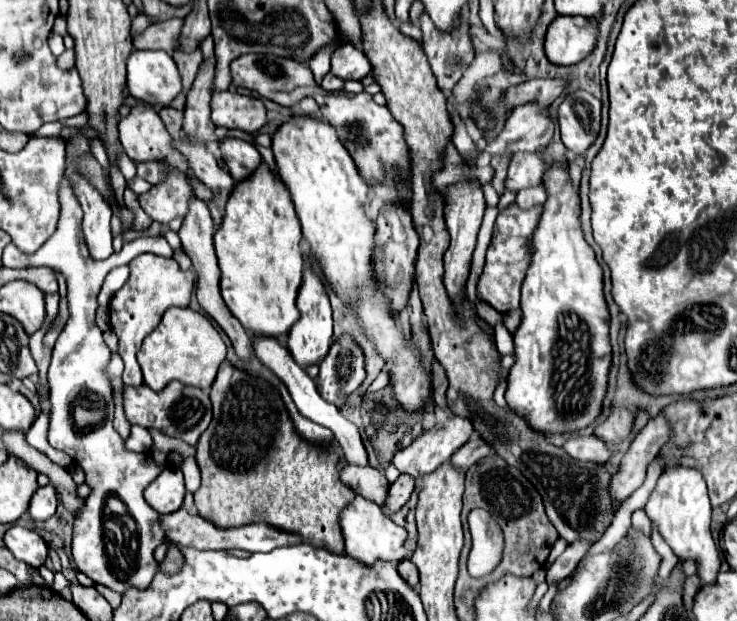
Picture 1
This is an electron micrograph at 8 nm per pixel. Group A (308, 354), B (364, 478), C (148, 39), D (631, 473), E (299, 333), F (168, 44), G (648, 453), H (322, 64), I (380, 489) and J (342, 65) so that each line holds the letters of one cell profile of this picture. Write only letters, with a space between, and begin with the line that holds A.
A E
B I
C F
D G
H
J

